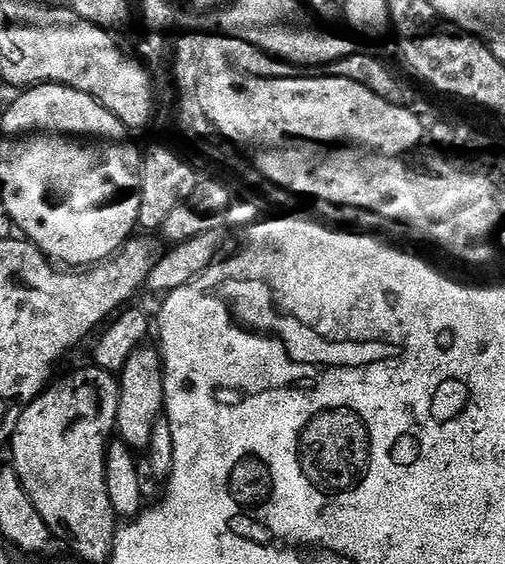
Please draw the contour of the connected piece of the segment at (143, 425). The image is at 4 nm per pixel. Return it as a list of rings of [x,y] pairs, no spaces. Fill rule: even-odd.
[[[142,345],[119,372],[119,417],[116,434],[135,453],[148,452],[155,421],[165,415],[165,363],[156,346]]]

